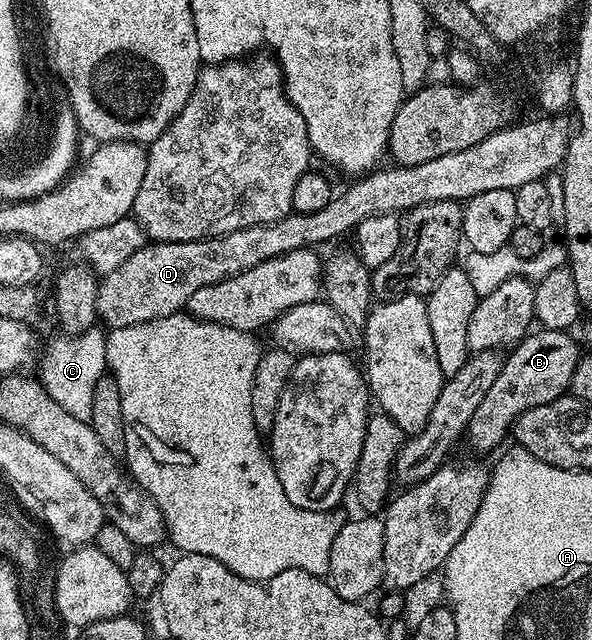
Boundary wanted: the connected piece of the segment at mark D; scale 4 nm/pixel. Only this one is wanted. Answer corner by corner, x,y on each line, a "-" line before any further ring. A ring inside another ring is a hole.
565,113
540,118
501,128
484,138
479,145
435,157
422,165
376,168
354,180
353,185
343,193
338,192
316,213
294,212
274,224
247,226
234,233
193,242
147,243
98,282
98,318
104,326
113,330
178,314
188,306
191,294
196,290
237,276
265,260
299,248
315,247
317,243
352,232
369,216
404,213
419,204
441,200
468,201
488,190
507,188
514,191
528,181
542,180
564,162
573,121

